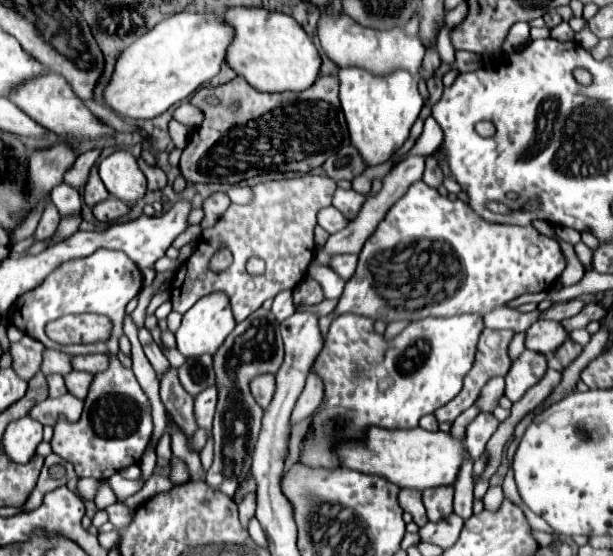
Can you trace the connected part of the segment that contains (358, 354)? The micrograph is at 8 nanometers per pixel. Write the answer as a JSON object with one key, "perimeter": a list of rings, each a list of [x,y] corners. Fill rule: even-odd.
{"perimeter":[[[480,314],[452,318],[424,318],[410,322],[396,338],[386,340],[374,332],[374,322],[364,316],[336,318],[318,354],[314,368],[324,380],[326,402],[314,416],[310,438],[302,446],[300,462],[308,466],[338,468],[334,446],[338,440],[360,440],[364,428],[414,428],[418,420],[448,404],[472,368],[476,344],[484,330]]]}

